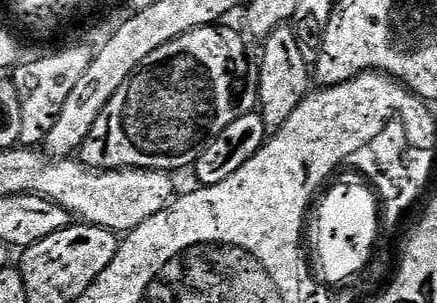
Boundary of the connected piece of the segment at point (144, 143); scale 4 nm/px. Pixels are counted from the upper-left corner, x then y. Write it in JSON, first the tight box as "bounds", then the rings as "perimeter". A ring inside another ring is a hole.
{"bounds":[80,24,252,172],"perimeter":[[[215,24],[213,26],[205,26],[204,28],[196,28],[176,40],[164,44],[160,48],[156,48],[156,52],[152,52],[152,56],[148,56],[148,60],[142,62],[141,68],[130,74],[128,80],[124,80],[124,84],[120,84],[120,88],[112,96],[112,100],[108,100],[104,112],[100,112],[100,120],[96,120],[96,124],[92,124],[92,132],[88,132],[88,136],[84,140],[80,151],[80,161],[82,165],[89,166],[90,169],[96,171],[164,170],[167,172],[175,172],[174,170],[182,170],[185,166],[186,169],[193,167],[203,147],[206,146],[215,135],[219,134],[222,129],[228,128],[234,121],[234,110],[238,110],[238,106],[234,106],[234,98],[238,98],[238,94],[242,94],[242,90],[246,90],[246,94],[250,94],[250,86],[246,86],[246,71],[252,68],[252,62],[246,59],[247,39],[243,37],[241,33],[238,35],[232,27],[226,25],[227,24]]]}

